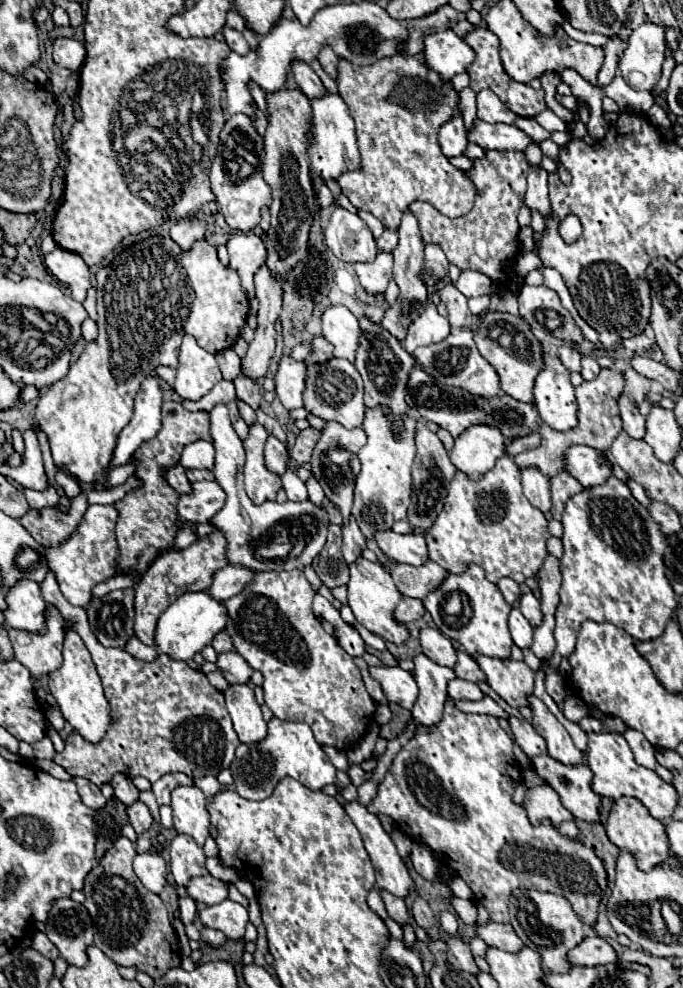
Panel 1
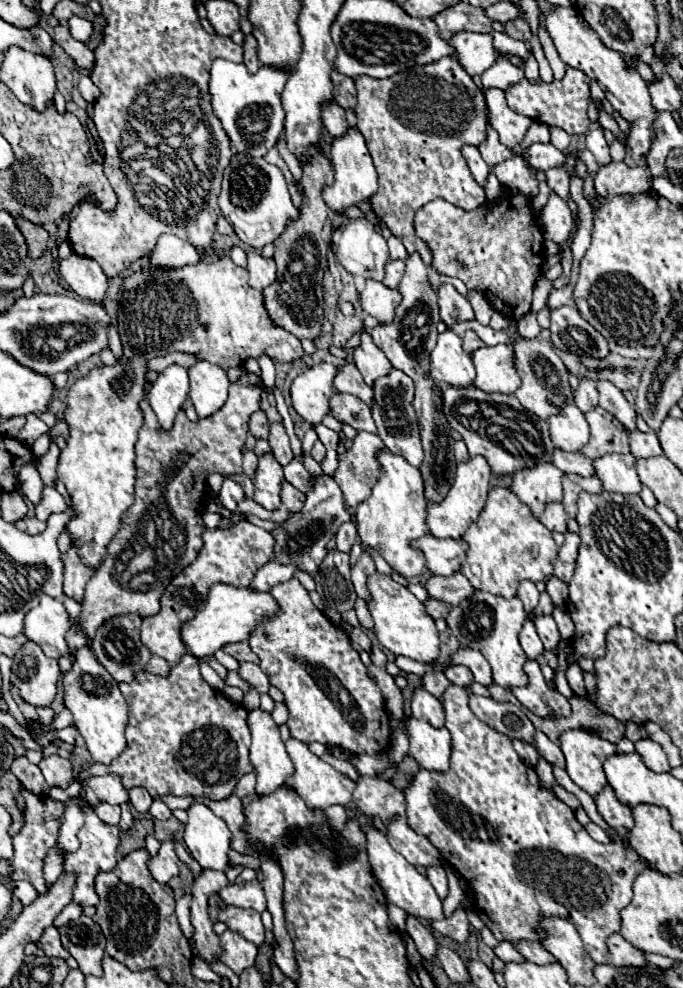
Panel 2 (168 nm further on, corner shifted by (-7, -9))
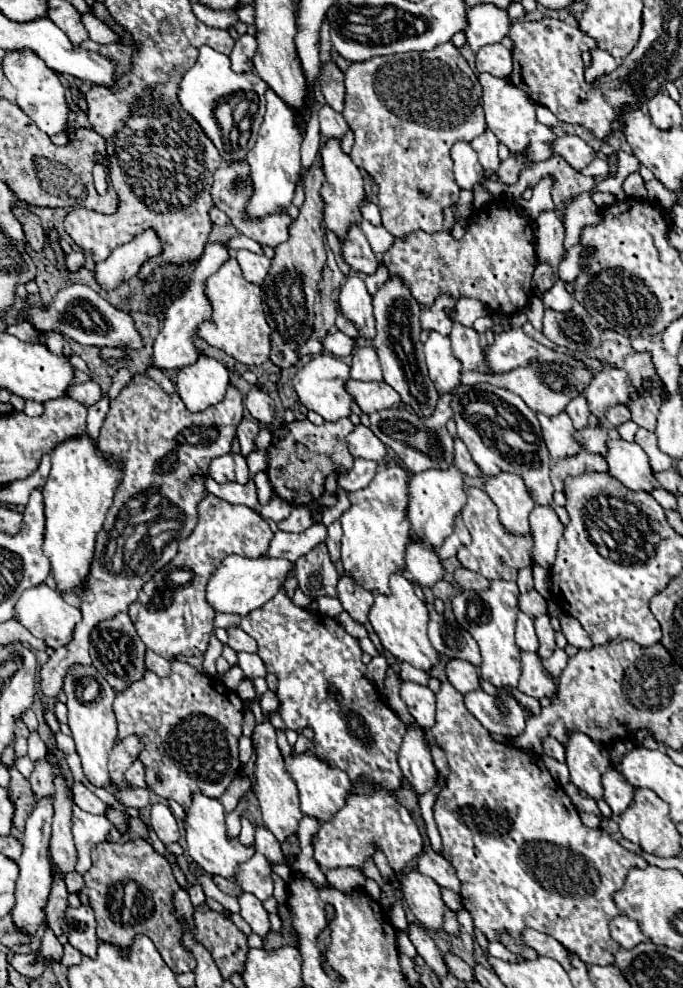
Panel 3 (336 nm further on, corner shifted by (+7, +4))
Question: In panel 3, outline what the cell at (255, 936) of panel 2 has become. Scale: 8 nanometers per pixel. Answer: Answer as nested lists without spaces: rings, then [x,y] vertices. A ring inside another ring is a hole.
[[[244,893],[238,897],[240,899],[240,915],[248,921],[248,925],[252,927],[254,933],[258,933],[260,937],[266,937],[270,933],[270,919],[268,919],[268,911],[264,909],[262,901],[256,895]]]

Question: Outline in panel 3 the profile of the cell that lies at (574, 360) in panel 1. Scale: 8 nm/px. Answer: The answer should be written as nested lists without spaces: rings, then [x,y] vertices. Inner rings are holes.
[[[578,395],[578,397],[566,407],[566,413],[568,413],[568,417],[572,419],[576,431],[582,431],[582,429],[588,425],[590,411],[588,411],[588,407],[586,407],[586,399],[584,399],[582,395]]]

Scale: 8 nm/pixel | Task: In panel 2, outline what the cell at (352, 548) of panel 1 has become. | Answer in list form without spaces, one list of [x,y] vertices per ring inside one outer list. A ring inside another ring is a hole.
[[[362,552],[362,556],[358,558],[358,562],[352,566],[352,582],[354,582],[354,590],[360,598],[368,600],[368,590],[366,590],[366,578],[376,572],[374,560],[368,552]]]

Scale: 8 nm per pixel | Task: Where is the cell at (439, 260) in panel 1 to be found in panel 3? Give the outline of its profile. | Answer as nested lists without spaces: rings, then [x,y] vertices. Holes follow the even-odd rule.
[[[442,295],[442,299],[438,299],[438,303],[434,303],[434,307],[430,307],[430,311],[424,311],[420,315],[422,329],[426,329],[426,331],[438,331],[444,337],[448,337],[450,329],[452,329],[452,321],[446,317],[444,309],[454,307],[454,303],[456,303],[454,299],[446,299],[446,295]]]

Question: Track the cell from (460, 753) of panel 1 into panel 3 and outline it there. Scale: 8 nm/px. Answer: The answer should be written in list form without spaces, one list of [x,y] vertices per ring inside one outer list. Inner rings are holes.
[[[442,681],[442,687],[440,691],[436,693],[436,725],[430,729],[432,737],[436,739],[438,745],[444,747],[446,751],[446,757],[448,757],[448,765],[450,765],[450,777],[448,777],[448,783],[446,783],[446,789],[442,791],[436,807],[434,807],[434,819],[436,819],[436,825],[438,825],[438,831],[442,835],[442,843],[444,843],[444,855],[452,861],[452,865],[456,867],[458,871],[458,877],[462,881],[462,893],[460,893],[460,899],[462,899],[462,905],[464,909],[470,913],[470,917],[474,919],[474,927],[478,931],[482,931],[486,935],[488,941],[498,941],[502,933],[506,933],[508,937],[512,937],[518,945],[526,945],[524,943],[524,931],[528,927],[536,929],[536,931],[542,931],[546,935],[552,935],[554,939],[558,939],[568,951],[572,951],[574,955],[578,955],[586,965],[614,965],[614,953],[620,949],[620,945],[610,937],[610,929],[608,929],[608,923],[622,915],[622,911],[616,907],[614,903],[614,893],[622,889],[624,881],[626,881],[626,875],[630,869],[638,867],[638,869],[644,869],[648,863],[646,859],[642,859],[640,855],[624,849],[622,845],[618,845],[616,841],[610,839],[608,833],[604,833],[602,829],[590,829],[586,827],[582,821],[580,821],[580,815],[578,815],[578,809],[572,805],[572,801],[566,797],[566,793],[562,791],[562,787],[552,779],[552,775],[548,773],[548,769],[544,767],[544,763],[540,761],[540,767],[536,763],[536,755],[528,755],[512,745],[502,745],[502,743],[496,743],[490,739],[490,733],[474,719],[474,715],[470,715],[470,711],[466,709],[464,705],[464,695],[454,691],[454,687],[450,687],[450,681]]]

